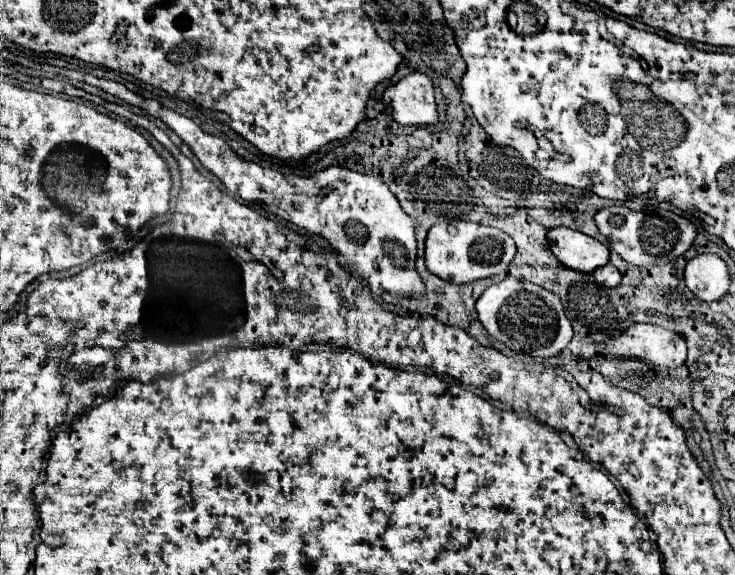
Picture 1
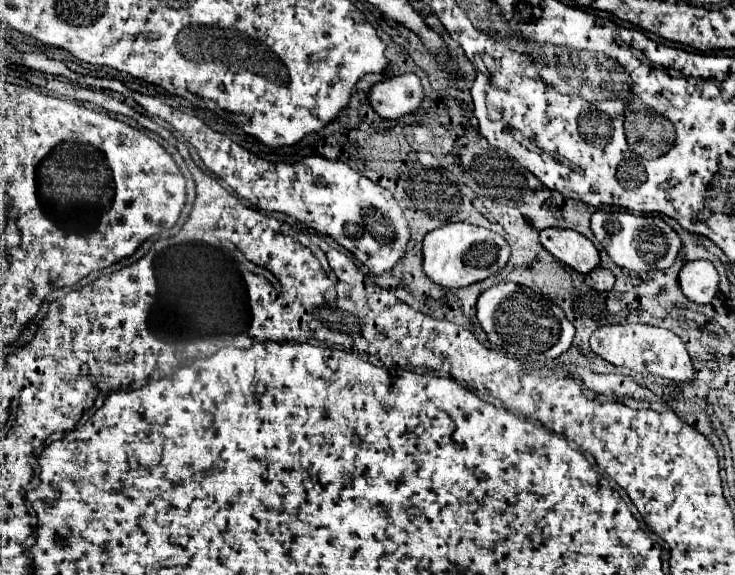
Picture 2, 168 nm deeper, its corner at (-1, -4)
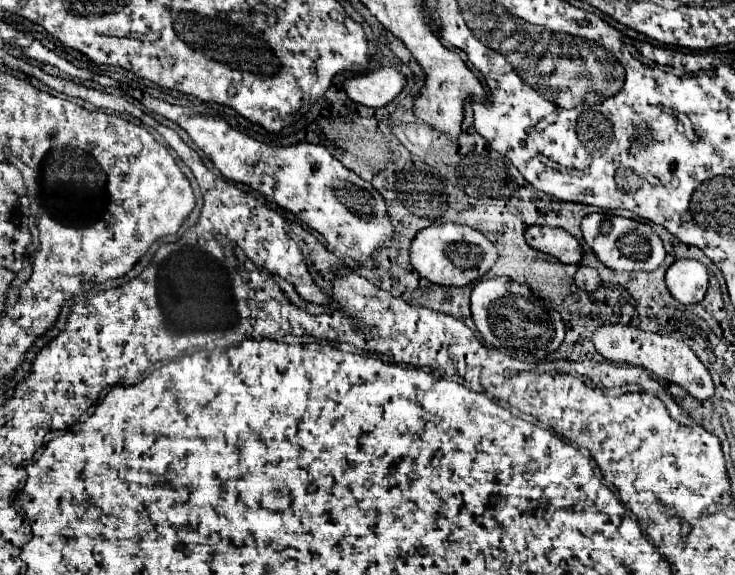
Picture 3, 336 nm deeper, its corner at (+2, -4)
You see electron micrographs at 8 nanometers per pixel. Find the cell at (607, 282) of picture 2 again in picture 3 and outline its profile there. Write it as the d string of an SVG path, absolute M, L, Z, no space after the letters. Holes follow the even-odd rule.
M580 266L576 276L574 276L574 282L580 290L584 292L594 292L598 286L600 286L600 276L594 268L586 268L586 266Z

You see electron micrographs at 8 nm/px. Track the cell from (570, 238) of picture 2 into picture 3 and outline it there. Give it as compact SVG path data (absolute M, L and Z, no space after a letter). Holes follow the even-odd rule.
M528 226L524 236L534 250L550 254L558 258L562 264L580 264L582 260L582 248L578 240L562 228Z

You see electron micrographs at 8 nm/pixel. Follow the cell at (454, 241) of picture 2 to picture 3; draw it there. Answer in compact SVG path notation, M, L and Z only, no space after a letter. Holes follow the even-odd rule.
M440 224L428 226L416 234L416 240L410 246L410 262L414 270L440 286L466 286L480 280L496 262L496 246L478 230L458 224Z

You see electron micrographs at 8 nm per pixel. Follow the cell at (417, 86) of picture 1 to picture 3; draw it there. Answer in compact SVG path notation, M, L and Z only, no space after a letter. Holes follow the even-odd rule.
M380 66L366 74L344 80L344 90L348 98L358 104L370 108L382 108L400 94L404 84L406 78L396 68Z

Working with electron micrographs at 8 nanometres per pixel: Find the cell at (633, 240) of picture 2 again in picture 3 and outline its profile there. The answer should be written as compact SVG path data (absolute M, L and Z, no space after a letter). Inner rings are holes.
M588 214L582 220L582 236L596 258L612 268L612 270L656 270L666 256L660 236L644 222L622 218L622 216L606 216L606 214Z

